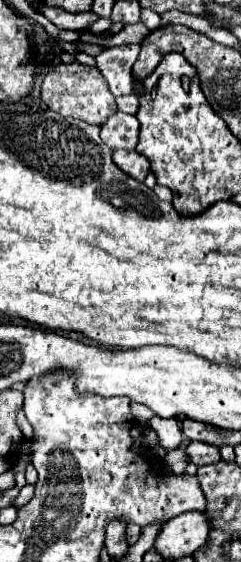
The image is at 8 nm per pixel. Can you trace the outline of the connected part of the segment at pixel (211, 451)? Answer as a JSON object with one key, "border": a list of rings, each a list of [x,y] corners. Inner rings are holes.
{"border":[[[191,442],[187,448],[185,448],[185,454],[187,454],[187,460],[197,464],[197,466],[205,466],[205,464],[215,464],[221,460],[219,456],[219,448],[215,446],[207,446],[203,442]]]}

